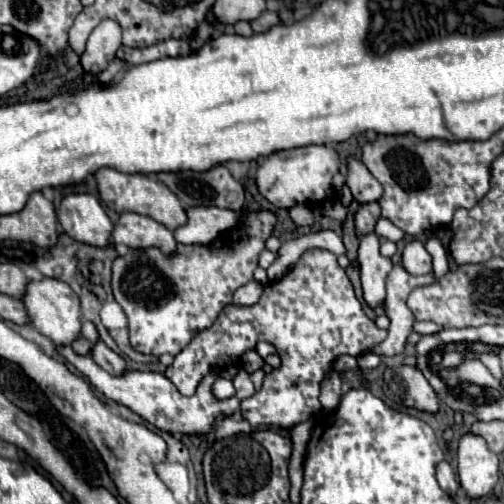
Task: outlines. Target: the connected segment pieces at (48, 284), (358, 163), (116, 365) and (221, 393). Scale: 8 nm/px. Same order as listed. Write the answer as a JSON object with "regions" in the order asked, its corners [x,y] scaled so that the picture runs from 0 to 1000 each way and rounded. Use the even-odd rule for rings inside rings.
{"regions":[[[[83,552],[83,556],[60,556],[52,567],[52,579],[44,587],[44,599],[56,615],[60,639],[95,667],[107,683],[139,683],[147,671],[159,667],[159,595],[147,583],[147,575],[111,552]]],[[[706,310],[687,313],[690,325],[690,345],[687,345],[687,365],[698,377],[698,389],[722,405],[722,401],[746,401],[758,389],[758,369],[754,361],[734,345],[734,337],[722,329],[718,317]]],[[[194,675],[194,679],[183,687],[179,706],[187,710],[187,718],[190,718],[198,730],[206,730],[206,734],[218,738],[218,742],[242,742],[246,730],[250,730],[246,710],[238,710],[234,702],[226,702],[202,675]]],[[[433,750],[433,754],[425,758],[425,786],[429,786],[433,794],[448,794],[448,790],[456,790],[460,782],[464,782],[464,766],[460,766],[456,754]]]]}

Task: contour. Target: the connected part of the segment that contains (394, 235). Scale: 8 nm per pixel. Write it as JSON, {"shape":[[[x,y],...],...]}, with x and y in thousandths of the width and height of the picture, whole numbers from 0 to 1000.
{"shape":[[[762,433],[750,440],[746,460],[750,460],[754,468],[770,472],[770,476],[794,476],[794,468],[798,468],[798,460],[794,460],[794,456],[774,440],[774,437],[762,437]]]}

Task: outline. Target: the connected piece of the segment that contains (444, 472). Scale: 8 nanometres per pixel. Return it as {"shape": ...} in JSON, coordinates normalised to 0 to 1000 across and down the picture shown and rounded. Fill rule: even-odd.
{"shape":[[[877,913],[869,925],[865,925],[865,948],[869,948],[869,960],[877,972],[889,972],[889,980],[905,980],[909,976],[909,952],[905,952],[905,940],[901,933],[893,929],[893,921],[885,913]]]}

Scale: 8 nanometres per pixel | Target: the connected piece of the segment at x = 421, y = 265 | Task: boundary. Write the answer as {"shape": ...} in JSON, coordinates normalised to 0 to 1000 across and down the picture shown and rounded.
{"shape":[[[817,476],[802,488],[798,520],[813,544],[829,548],[829,544],[853,544],[857,540],[857,512],[833,476]]]}

